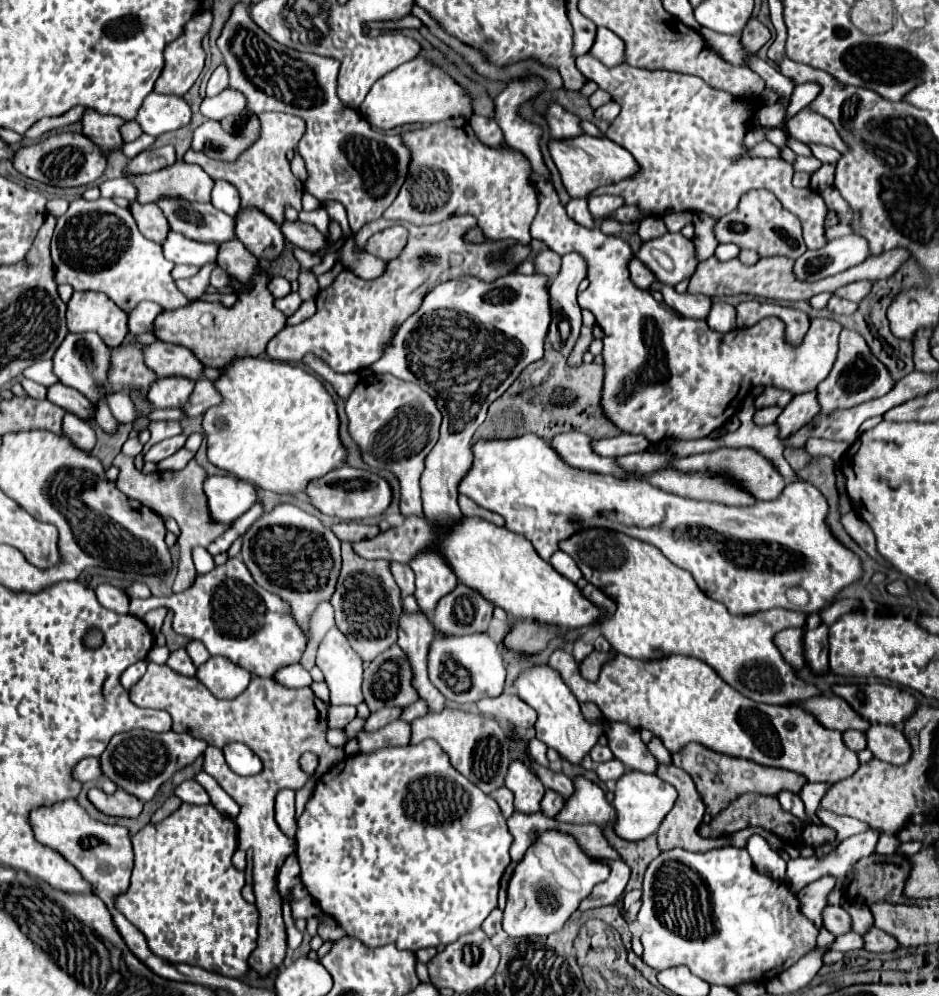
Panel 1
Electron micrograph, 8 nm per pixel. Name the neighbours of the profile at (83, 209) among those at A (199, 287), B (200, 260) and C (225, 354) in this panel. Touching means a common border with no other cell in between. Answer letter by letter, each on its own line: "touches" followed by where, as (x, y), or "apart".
A: touches (181, 292)
B: touches (165, 256)
C: touches (176, 308)

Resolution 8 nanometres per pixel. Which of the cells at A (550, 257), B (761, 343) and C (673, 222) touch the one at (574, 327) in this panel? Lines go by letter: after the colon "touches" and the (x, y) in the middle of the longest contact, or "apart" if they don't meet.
A: touches (559, 269)
B: touches (580, 256)
C: apart

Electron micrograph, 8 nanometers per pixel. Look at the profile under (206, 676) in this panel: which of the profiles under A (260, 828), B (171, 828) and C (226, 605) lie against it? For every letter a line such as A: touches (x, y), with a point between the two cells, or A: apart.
A: touches (216, 696)
B: apart
C: touches (234, 662)

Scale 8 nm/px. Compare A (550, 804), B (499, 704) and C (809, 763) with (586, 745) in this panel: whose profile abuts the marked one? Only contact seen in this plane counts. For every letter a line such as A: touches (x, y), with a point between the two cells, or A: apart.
A: apart
B: touches (530, 706)
C: touches (564, 682)

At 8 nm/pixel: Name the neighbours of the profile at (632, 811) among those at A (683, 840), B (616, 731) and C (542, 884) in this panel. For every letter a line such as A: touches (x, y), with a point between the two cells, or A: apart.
A: touches (674, 801)
B: touches (641, 770)
C: apart

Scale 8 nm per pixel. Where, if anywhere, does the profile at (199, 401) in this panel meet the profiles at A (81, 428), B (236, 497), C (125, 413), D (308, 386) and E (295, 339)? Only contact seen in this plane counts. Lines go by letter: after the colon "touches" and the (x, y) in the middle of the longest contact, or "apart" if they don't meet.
A: apart
B: apart
C: apart
D: touches (220, 394)
E: apart

